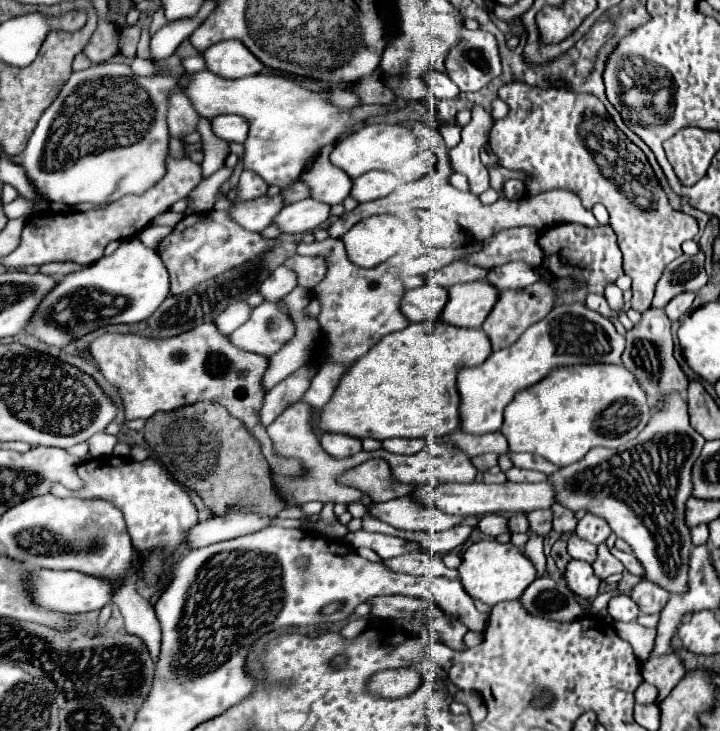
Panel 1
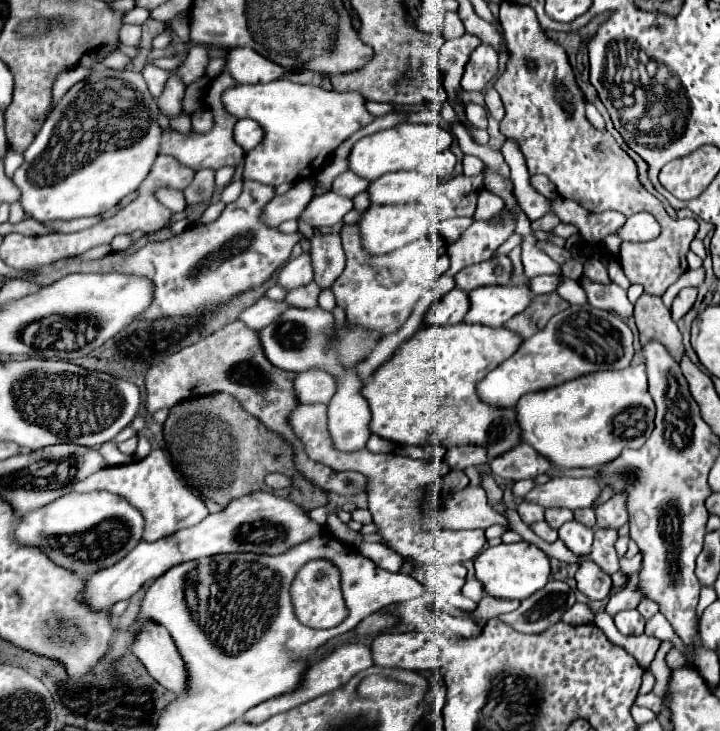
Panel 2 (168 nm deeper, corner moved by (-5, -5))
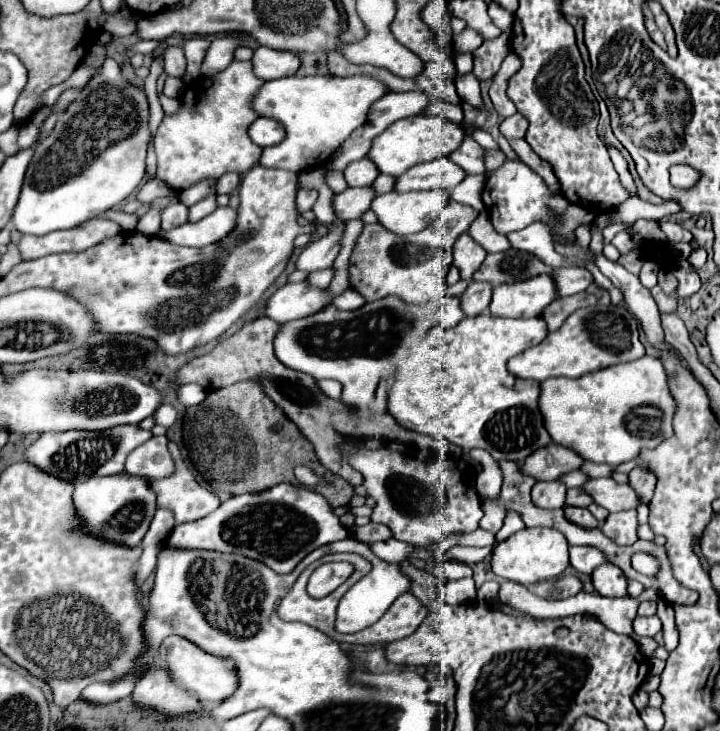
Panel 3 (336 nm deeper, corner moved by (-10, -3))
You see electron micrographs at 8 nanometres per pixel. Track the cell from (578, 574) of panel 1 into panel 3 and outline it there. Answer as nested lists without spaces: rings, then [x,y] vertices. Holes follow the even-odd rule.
[[[611,562],[599,566],[591,574],[591,582],[597,594],[609,596],[609,598],[619,598],[627,594],[627,578],[625,574]]]

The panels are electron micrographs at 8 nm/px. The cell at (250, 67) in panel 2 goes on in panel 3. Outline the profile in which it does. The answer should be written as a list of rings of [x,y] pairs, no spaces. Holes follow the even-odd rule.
[[[265,46],[255,48],[251,62],[253,62],[253,72],[259,74],[259,78],[263,80],[277,80],[283,76],[293,76],[301,64],[297,54],[279,52]]]

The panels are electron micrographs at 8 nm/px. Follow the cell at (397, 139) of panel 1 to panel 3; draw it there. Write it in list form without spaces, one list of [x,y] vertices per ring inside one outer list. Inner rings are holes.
[[[411,116],[405,120],[393,122],[385,132],[381,132],[373,140],[373,146],[367,158],[379,168],[381,174],[389,174],[397,178],[415,164],[435,160],[441,156],[449,156],[451,150],[459,148],[459,144],[463,142],[463,136],[465,136],[463,126],[449,122],[443,116]]]

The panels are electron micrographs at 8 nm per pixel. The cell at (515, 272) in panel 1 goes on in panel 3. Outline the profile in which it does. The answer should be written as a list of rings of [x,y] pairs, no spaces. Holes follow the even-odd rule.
[[[565,266],[559,270],[553,270],[553,280],[557,286],[557,296],[569,296],[587,290],[593,284],[593,276],[579,266]]]

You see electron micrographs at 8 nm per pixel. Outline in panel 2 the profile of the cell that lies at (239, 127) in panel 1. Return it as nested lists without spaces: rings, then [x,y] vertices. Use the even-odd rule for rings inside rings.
[[[248,118],[238,120],[238,124],[234,128],[234,140],[248,152],[248,150],[256,148],[264,140],[264,130],[254,120],[248,120]]]

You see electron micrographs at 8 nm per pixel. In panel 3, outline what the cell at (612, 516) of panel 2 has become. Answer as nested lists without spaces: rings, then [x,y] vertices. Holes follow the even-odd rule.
[[[639,466],[629,472],[629,486],[637,492],[641,504],[649,504],[653,488],[655,488],[655,476],[651,472],[643,472]]]

